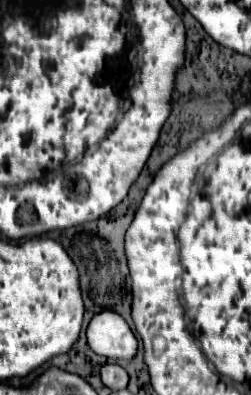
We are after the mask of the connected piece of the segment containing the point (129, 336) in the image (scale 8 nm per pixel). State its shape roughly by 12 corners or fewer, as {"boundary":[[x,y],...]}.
{"boundary":[[110,309],[90,319],[90,349],[108,359],[132,359],[138,339]]}

